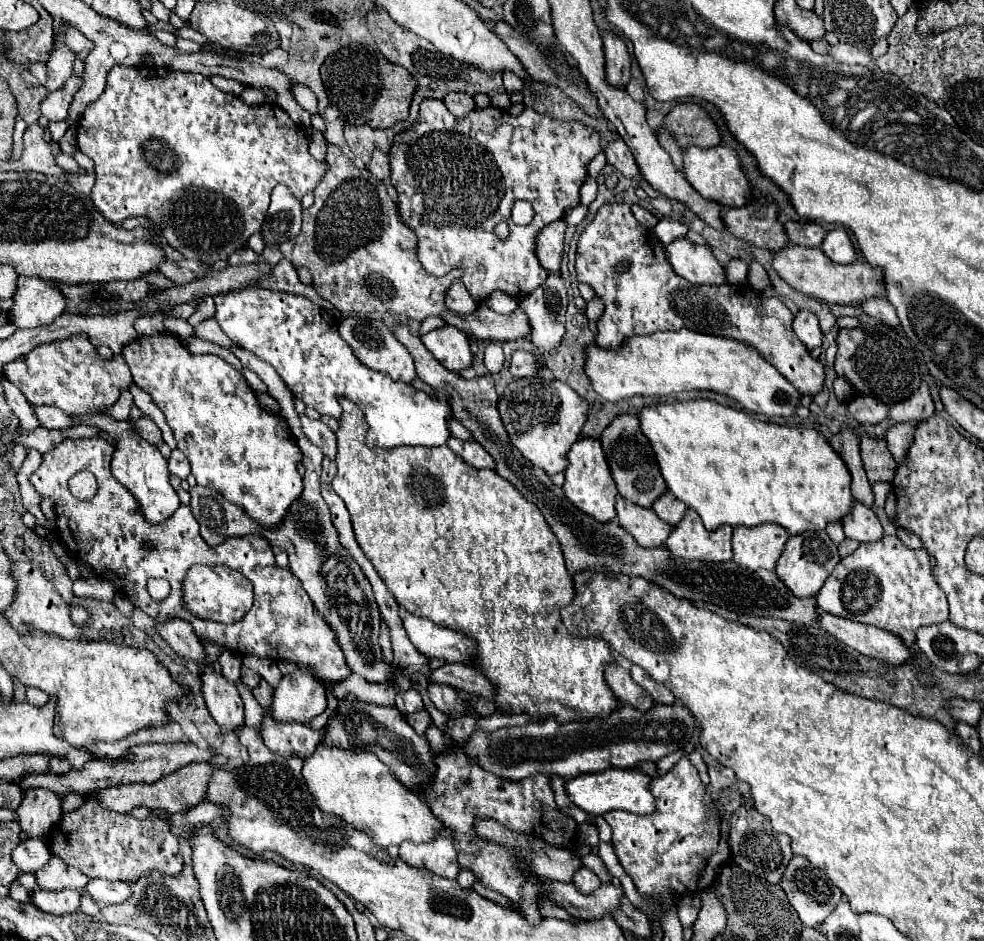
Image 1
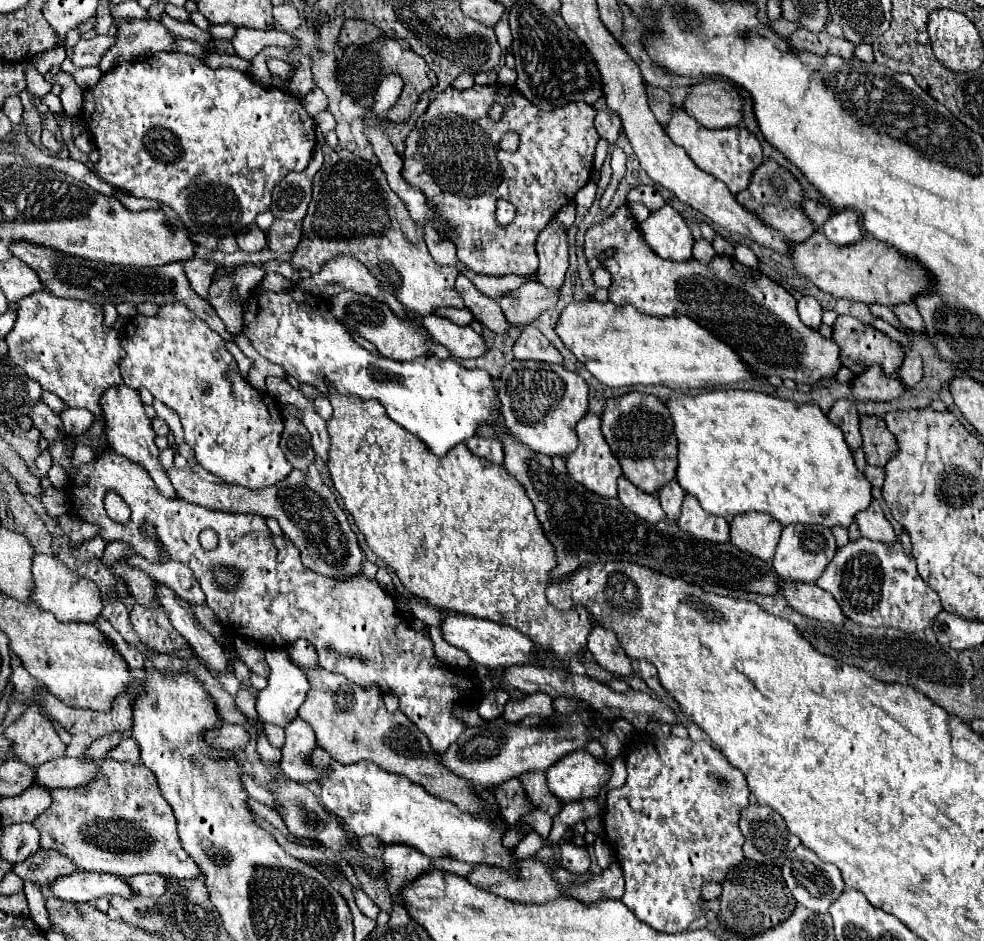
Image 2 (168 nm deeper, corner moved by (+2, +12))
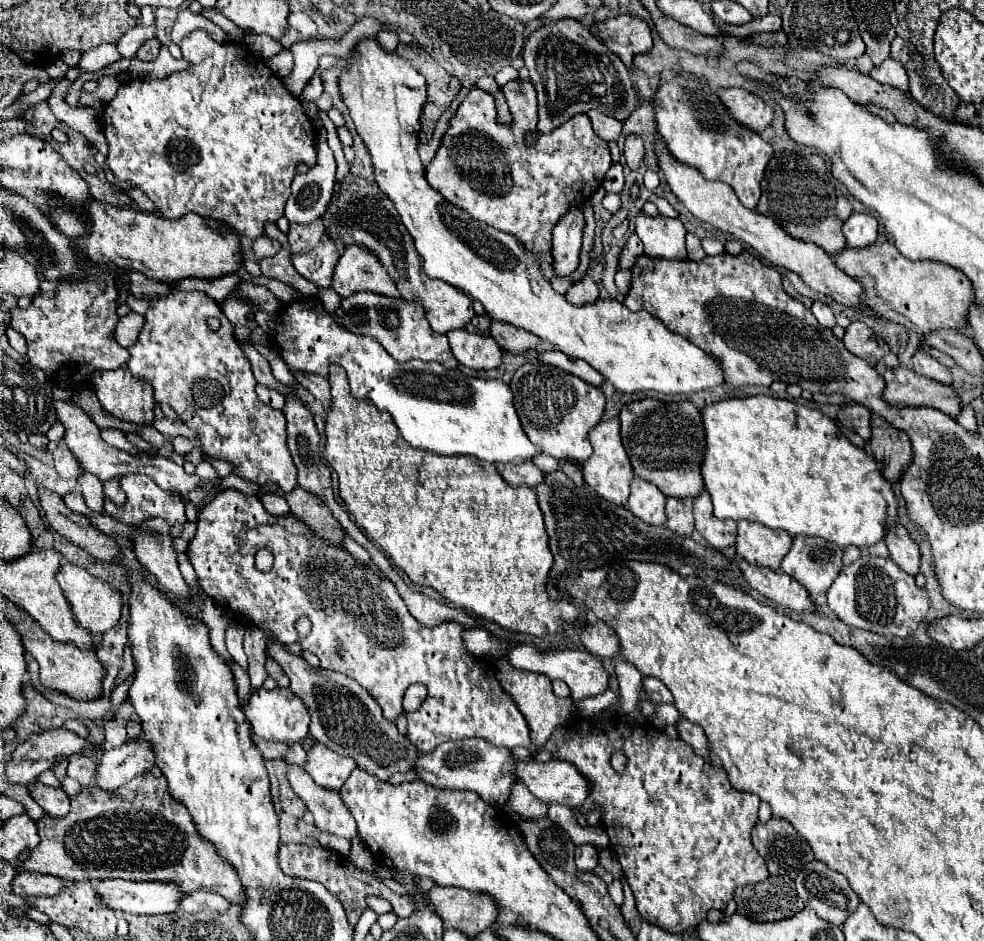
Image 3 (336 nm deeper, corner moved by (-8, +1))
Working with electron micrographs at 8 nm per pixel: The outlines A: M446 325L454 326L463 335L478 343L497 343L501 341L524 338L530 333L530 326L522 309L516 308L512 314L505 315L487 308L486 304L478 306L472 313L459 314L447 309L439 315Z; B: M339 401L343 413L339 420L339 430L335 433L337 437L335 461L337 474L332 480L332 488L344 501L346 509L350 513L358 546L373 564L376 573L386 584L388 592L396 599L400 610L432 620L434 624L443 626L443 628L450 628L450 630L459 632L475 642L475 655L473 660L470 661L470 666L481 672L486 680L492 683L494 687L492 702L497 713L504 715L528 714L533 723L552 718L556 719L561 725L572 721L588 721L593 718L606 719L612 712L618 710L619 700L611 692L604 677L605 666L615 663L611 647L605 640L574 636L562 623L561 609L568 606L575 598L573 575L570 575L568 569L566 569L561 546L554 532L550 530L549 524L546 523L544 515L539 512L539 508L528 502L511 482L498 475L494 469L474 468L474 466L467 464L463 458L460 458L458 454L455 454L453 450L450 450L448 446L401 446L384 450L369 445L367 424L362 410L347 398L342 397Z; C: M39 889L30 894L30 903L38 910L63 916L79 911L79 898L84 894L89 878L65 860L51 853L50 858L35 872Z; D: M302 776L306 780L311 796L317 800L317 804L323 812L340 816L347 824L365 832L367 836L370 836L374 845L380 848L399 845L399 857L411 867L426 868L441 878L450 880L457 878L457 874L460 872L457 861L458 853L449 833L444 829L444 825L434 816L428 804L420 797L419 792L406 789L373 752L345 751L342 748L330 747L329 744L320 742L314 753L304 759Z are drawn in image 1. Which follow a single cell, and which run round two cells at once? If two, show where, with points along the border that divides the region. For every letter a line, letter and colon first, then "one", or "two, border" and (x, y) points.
A: one
B: one
C: two, border (39, 889), (56, 890), (70, 888), (83, 892)
D: two, border (445, 832), (437, 832), (431, 840), (425, 842), (404, 840), (399, 845)

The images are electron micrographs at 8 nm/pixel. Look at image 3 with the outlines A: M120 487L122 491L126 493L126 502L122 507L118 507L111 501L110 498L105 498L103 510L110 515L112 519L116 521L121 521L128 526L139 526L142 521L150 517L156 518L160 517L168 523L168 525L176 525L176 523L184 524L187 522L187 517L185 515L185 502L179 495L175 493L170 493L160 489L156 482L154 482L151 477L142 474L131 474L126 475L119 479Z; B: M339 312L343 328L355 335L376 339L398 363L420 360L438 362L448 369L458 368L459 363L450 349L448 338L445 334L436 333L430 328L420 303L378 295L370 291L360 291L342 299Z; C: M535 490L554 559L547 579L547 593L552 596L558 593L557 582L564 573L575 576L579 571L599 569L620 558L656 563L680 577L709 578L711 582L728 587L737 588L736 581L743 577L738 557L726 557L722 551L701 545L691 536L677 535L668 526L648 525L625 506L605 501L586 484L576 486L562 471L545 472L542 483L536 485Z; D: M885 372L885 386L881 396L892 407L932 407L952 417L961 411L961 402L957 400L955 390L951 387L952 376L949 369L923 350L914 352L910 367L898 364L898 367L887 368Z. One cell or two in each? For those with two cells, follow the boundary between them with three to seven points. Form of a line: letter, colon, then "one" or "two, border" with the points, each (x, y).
A: one
B: one
C: one
D: two, border (909, 367), (924, 377), (950, 385)

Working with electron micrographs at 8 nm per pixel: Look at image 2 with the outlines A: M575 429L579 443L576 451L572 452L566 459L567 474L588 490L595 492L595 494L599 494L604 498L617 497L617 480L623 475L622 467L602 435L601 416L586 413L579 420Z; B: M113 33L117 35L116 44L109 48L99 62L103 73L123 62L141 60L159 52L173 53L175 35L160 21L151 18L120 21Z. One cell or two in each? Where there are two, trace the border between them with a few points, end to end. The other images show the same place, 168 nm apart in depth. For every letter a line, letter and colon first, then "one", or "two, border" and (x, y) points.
A: one
B: one

